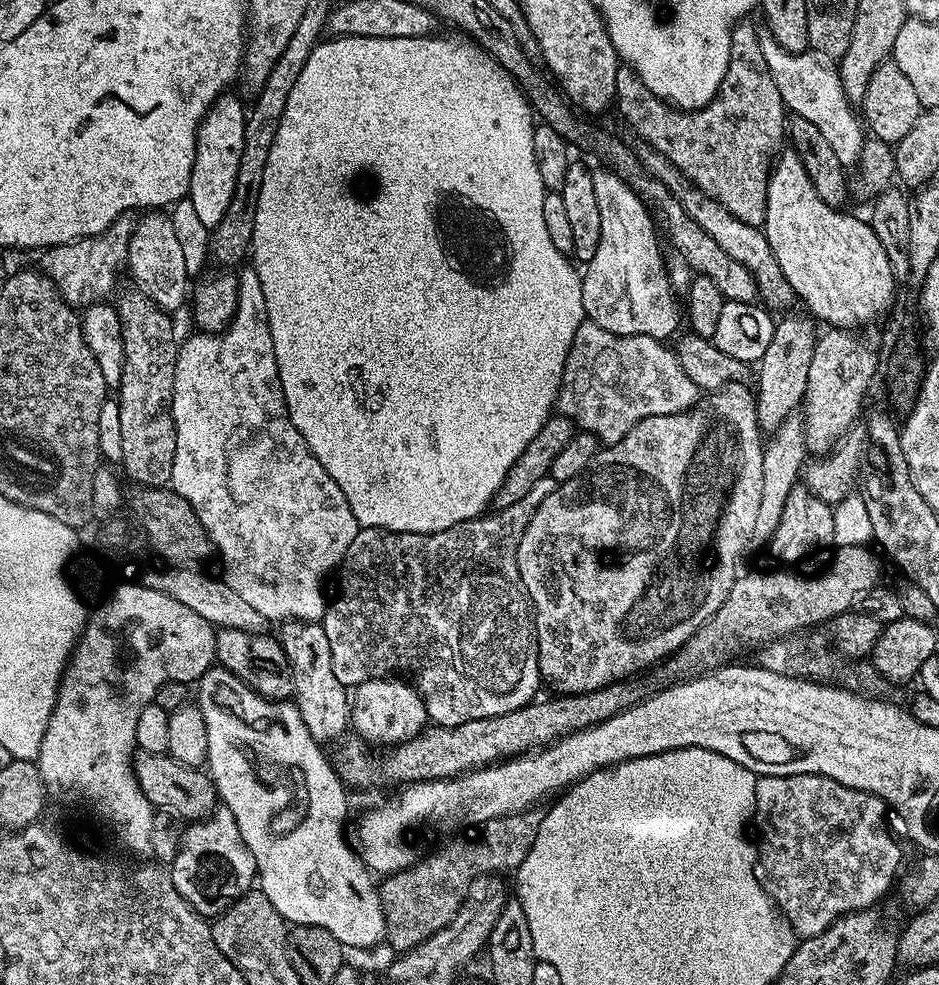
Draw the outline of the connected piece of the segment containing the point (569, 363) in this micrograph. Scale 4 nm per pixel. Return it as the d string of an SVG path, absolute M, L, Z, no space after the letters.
M585 319L578 326L578 334L574 334L574 342L570 342L570 354L566 354L566 370L562 374L562 382L556 395L555 411L572 420L581 433L589 432L601 440L601 445L607 446L622 442L629 430L646 418L678 414L687 408L695 408L701 396L700 389L694 382L690 382L675 351L667 343L649 336L610 334L610 330L602 330L602 326Z

